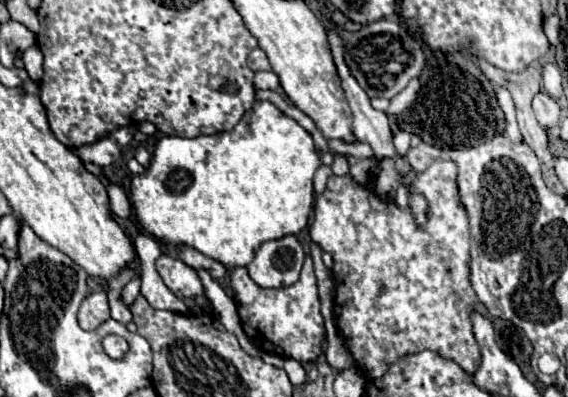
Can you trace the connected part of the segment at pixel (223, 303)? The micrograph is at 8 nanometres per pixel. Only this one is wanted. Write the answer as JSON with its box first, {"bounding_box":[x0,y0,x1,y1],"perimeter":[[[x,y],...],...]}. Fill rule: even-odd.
{"bounding_box":[199,269,261,357],"perimeter":[[[205,269],[199,271],[199,277],[201,277],[203,287],[205,287],[205,293],[207,293],[207,297],[209,297],[211,305],[213,305],[213,309],[215,309],[215,315],[219,317],[219,321],[223,323],[223,327],[225,327],[227,331],[231,331],[231,333],[239,339],[241,347],[243,347],[251,357],[261,357],[261,351],[253,351],[251,341],[247,339],[247,335],[245,335],[243,329],[241,329],[239,315],[237,315],[237,307],[235,307],[233,299],[219,287],[217,281],[213,281],[213,277],[211,277]]]}

